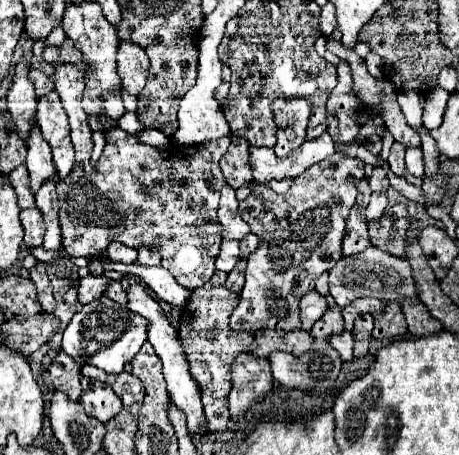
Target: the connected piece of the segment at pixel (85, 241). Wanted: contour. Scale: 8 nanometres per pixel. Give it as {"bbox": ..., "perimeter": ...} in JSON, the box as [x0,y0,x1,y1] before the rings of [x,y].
{"bbox":[54,61,230,291],"perimeter":[[[66,61],[56,65],[54,85],[68,113],[70,135],[76,149],[72,173],[56,185],[64,251],[76,257],[90,257],[104,253],[112,241],[134,249],[144,245],[160,251],[162,267],[166,267],[182,287],[192,291],[204,285],[216,271],[214,259],[222,241],[216,209],[220,189],[226,185],[220,159],[230,145],[230,137],[220,137],[204,145],[160,151],[116,127],[108,131],[104,155],[98,165],[92,167],[92,131],[80,101],[84,73],[80,67]]]}

